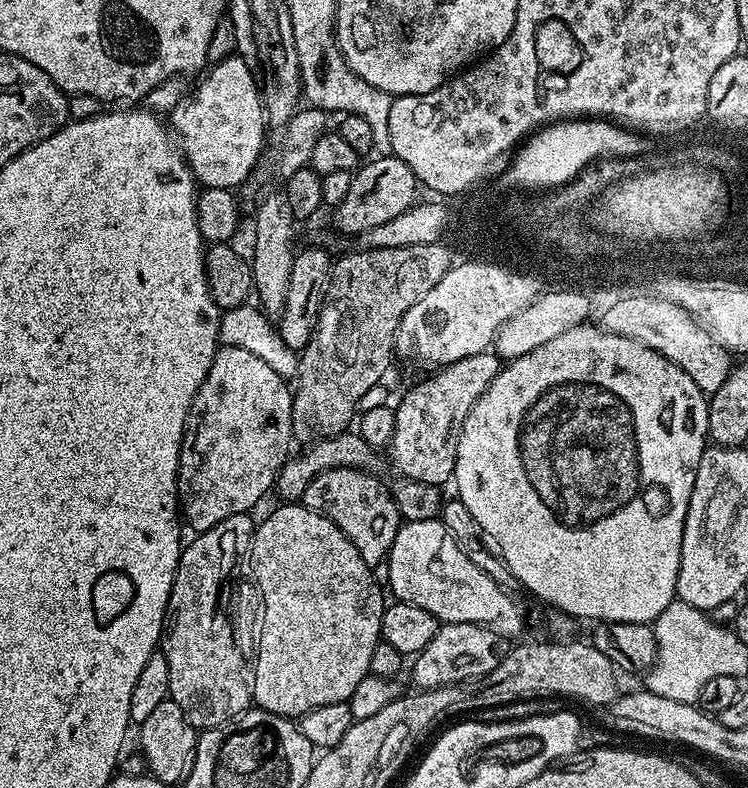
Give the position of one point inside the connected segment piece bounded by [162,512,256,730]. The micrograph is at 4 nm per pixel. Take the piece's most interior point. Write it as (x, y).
(204, 677)

